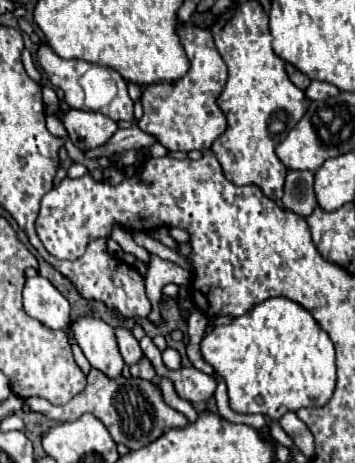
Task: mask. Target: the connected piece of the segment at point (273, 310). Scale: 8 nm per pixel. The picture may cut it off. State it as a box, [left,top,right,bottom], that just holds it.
[201,297,335,421]

